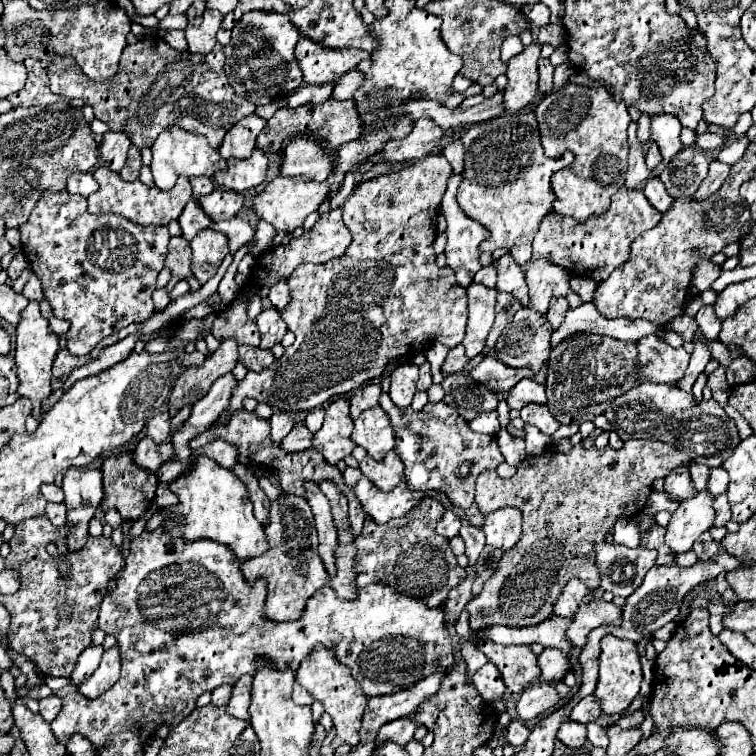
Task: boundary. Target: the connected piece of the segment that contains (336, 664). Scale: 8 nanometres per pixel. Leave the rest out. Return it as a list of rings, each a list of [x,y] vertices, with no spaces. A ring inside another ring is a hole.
[[[316,645],[314,651],[304,659],[304,663],[300,663],[300,669],[296,671],[296,677],[298,677],[300,685],[314,699],[318,699],[324,705],[326,713],[332,717],[332,723],[336,727],[334,747],[340,747],[340,745],[356,747],[360,743],[358,731],[360,731],[360,721],[362,721],[362,715],[364,715],[364,707],[368,703],[368,697],[364,695],[360,683],[356,683],[356,679],[350,675],[348,667],[340,665],[340,661],[336,661],[334,653],[328,651],[324,645]]]

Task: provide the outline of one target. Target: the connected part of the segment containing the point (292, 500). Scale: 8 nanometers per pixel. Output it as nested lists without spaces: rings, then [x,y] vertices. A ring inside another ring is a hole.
[[[284,493],[270,507],[270,525],[266,527],[270,549],[256,559],[242,563],[242,575],[248,583],[256,579],[266,579],[268,595],[264,605],[264,617],[270,621],[296,621],[306,609],[306,601],[316,593],[316,589],[326,585],[328,573],[318,555],[318,535],[314,529],[314,515],[304,497],[294,497]]]

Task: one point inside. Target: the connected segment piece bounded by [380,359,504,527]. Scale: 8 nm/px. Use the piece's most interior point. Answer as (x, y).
(433, 443)

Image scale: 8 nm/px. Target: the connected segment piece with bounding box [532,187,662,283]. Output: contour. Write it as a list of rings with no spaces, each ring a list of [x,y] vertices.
[[[620,187],[620,191],[612,195],[610,209],[596,219],[588,219],[588,223],[576,223],[576,219],[556,213],[546,215],[532,243],[534,259],[550,257],[552,261],[560,263],[560,267],[568,269],[574,277],[590,277],[594,279],[594,283],[602,283],[616,267],[628,261],[630,245],[634,243],[634,239],[646,229],[652,229],[660,221],[660,217],[662,213],[648,203],[642,189]]]

